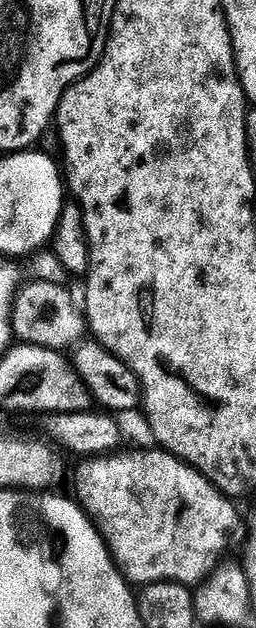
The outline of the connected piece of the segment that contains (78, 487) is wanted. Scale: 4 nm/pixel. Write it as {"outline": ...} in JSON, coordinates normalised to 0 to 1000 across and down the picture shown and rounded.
{"outline":[[[629,712],[574,721],[449,718],[395,728],[340,728],[289,747],[297,798],[324,815],[383,838],[445,898],[523,935],[602,932],[613,925],[688,925],[730,935],[805,924],[820,908],[855,898],[867,879],[898,861],[898,847],[930,836],[930,811],[910,796],[836,777],[793,753],[711,739]]]}

